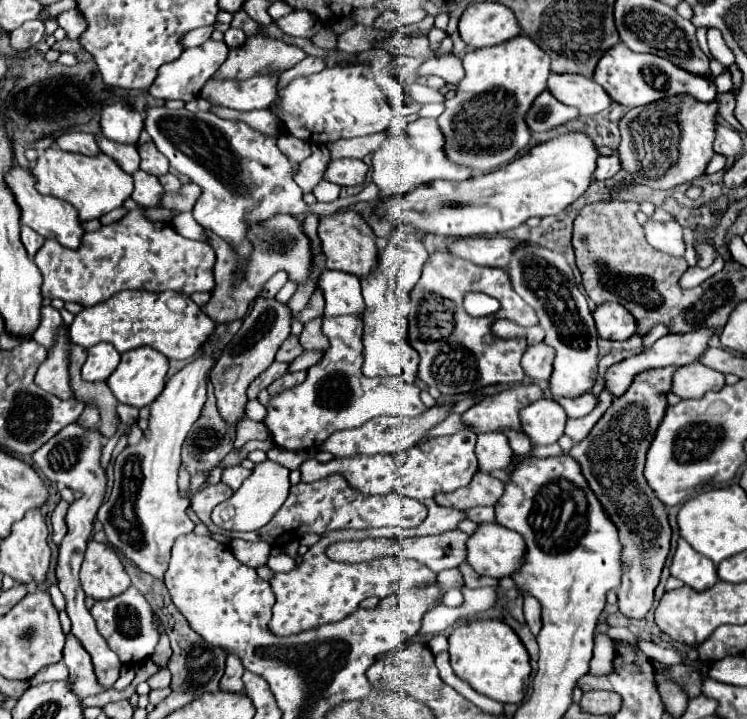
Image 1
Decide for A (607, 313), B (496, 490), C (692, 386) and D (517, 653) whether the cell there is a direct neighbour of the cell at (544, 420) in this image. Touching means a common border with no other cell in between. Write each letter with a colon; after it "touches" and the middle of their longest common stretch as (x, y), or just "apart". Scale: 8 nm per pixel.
A: apart
B: apart
C: apart
D: apart

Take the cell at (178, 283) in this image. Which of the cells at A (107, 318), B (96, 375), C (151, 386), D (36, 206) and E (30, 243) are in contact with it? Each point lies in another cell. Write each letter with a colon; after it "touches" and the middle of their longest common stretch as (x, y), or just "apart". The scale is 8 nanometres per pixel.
A: touches (139, 289)
B: apart
C: apart
D: touches (66, 246)
E: touches (39, 249)

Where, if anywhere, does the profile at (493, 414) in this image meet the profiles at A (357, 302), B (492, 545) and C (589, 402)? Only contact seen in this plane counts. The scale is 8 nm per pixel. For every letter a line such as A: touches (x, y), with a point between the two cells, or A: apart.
A: apart
B: apart
C: apart

